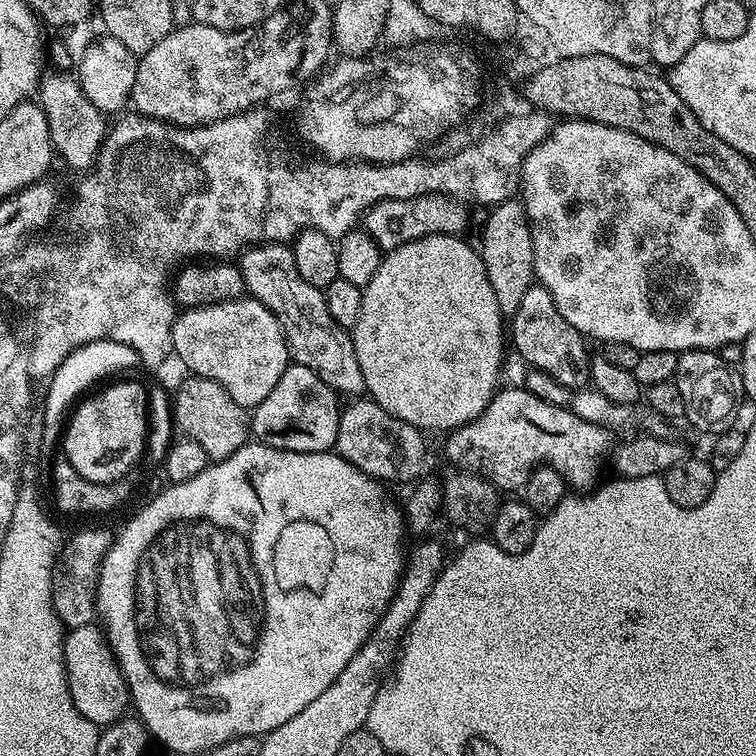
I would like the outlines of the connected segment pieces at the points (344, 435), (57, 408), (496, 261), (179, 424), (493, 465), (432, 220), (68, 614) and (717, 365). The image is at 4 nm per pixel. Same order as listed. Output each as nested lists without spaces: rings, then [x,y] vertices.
[[[356,398],[343,409],[338,422],[338,438],[335,453],[350,466],[362,470],[374,480],[392,484],[408,484],[419,481],[424,468],[424,436],[421,429],[394,418],[382,406],[370,398]]]
[[[113,340],[92,342],[70,354],[69,358],[66,358],[58,370],[49,377],[47,383],[49,386],[42,410],[41,454],[48,456],[53,452],[55,444],[57,447],[63,435],[67,412],[90,390],[88,388],[92,384],[120,369],[124,370],[138,363],[137,352],[132,347]]]
[[[519,199],[506,200],[489,212],[492,213],[484,224],[484,237],[478,243],[478,251],[486,266],[486,278],[490,278],[490,287],[494,289],[494,298],[498,298],[500,315],[510,318],[518,310],[518,302],[522,302],[526,290],[534,284],[532,228]]]
[[[189,375],[186,382],[182,382],[182,386],[174,394],[171,401],[172,418],[177,429],[180,428],[185,437],[194,442],[198,442],[198,446],[202,446],[202,450],[206,450],[209,461],[215,462],[224,460],[230,454],[234,454],[243,444],[249,443],[250,440],[250,412],[249,409],[238,406],[238,402],[234,402],[234,398],[230,398],[230,394],[226,394],[226,390],[218,382],[207,380],[201,376]]]
[[[522,386],[501,387],[477,420],[447,436],[444,452],[452,466],[475,470],[498,490],[523,489],[529,474],[541,466],[562,474],[569,489],[595,489],[601,479],[600,459],[610,452],[609,429],[583,421],[568,406],[542,402]]]
[[[415,196],[409,200],[383,200],[368,209],[362,217],[362,228],[374,238],[381,253],[393,252],[406,242],[427,236],[460,236],[468,224],[468,208],[463,199],[455,196]]]
[[[84,528],[63,541],[52,578],[52,609],[67,629],[86,626],[97,619],[96,584],[100,580],[100,563],[113,543],[113,533],[104,528]]]
[[[695,348],[679,353],[675,382],[682,394],[683,419],[689,420],[696,428],[723,429],[729,423],[727,420],[735,414],[736,403],[742,400],[739,371],[723,361],[716,350]]]

